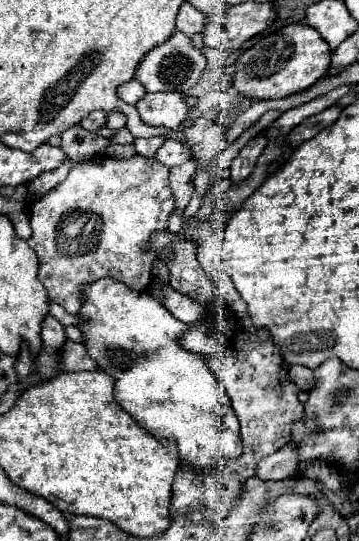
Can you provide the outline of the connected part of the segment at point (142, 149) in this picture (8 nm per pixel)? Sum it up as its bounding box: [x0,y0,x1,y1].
[135,136,165,158]

